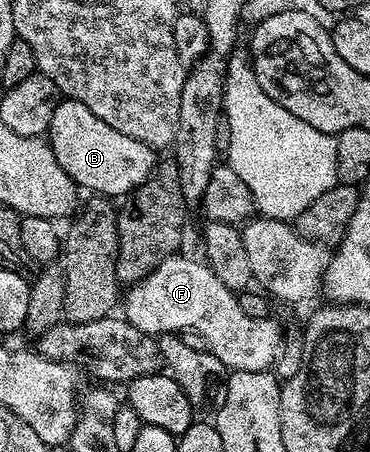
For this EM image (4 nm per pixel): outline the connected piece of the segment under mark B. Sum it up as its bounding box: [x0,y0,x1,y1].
[46,99,158,199]

